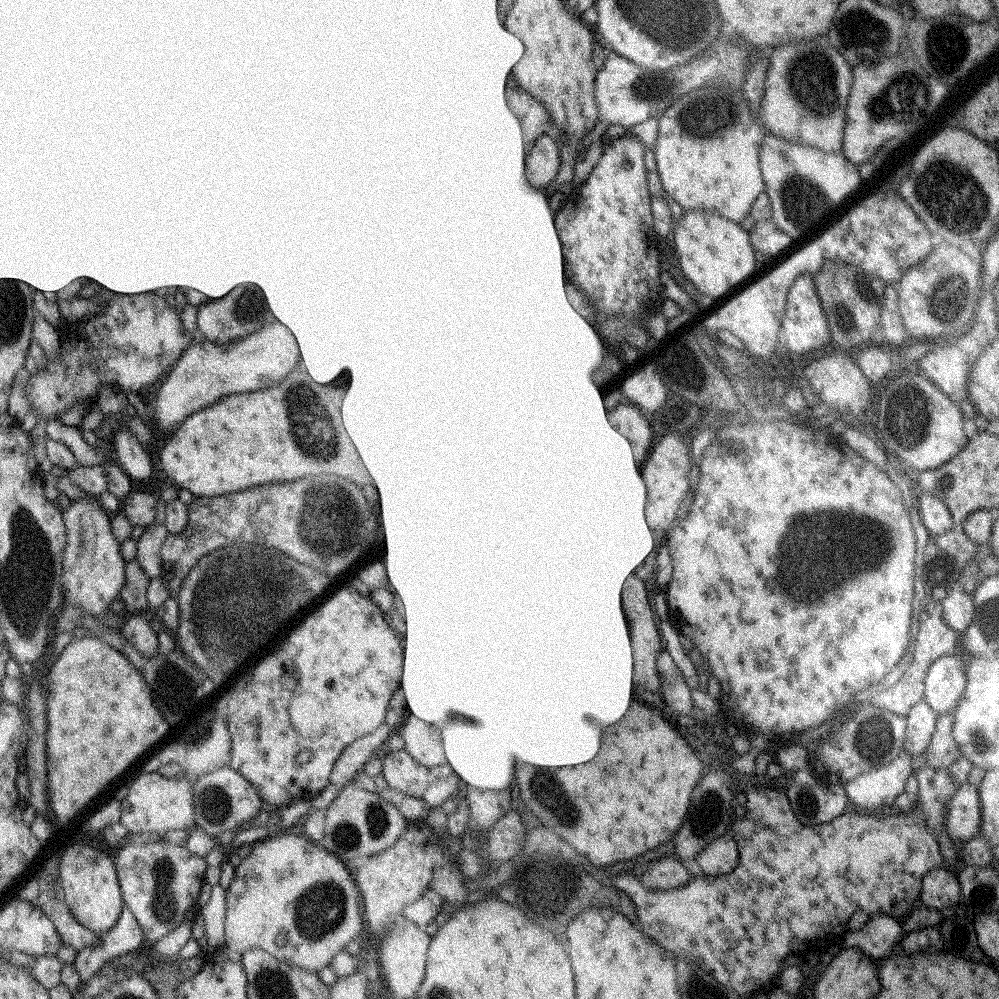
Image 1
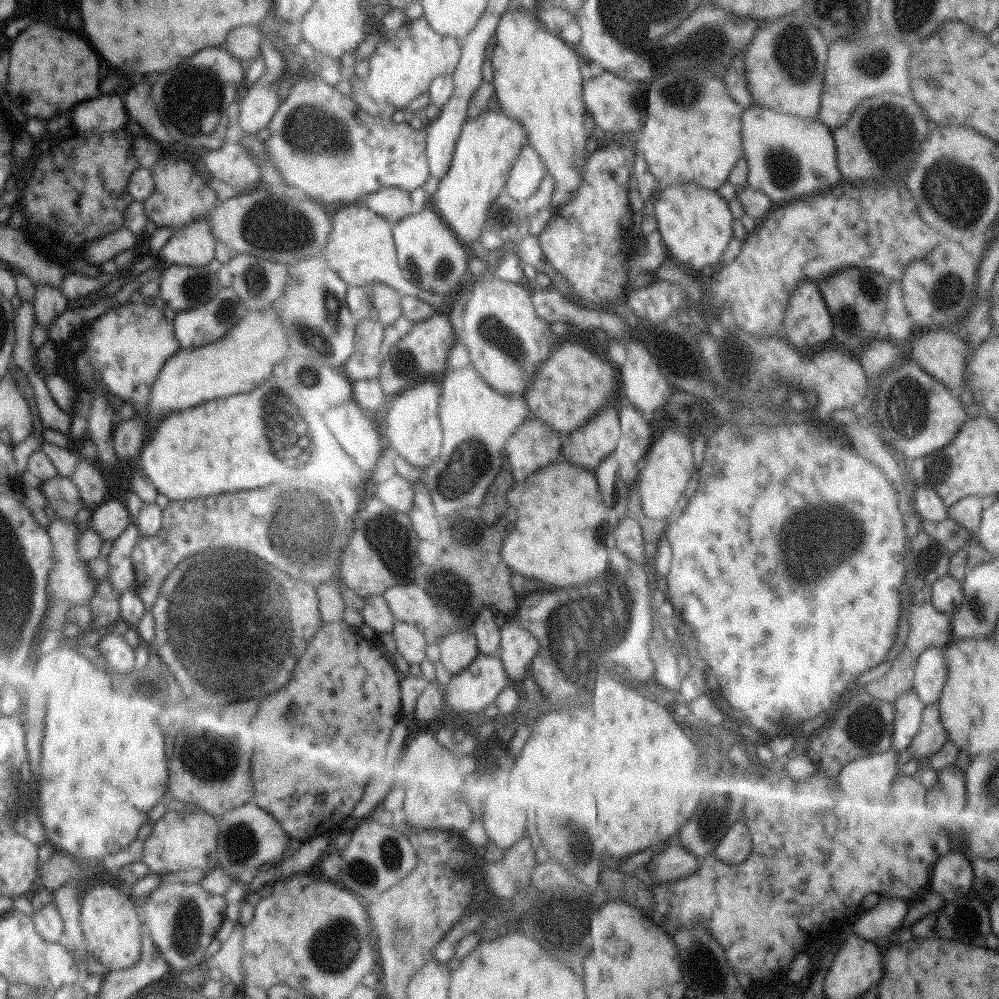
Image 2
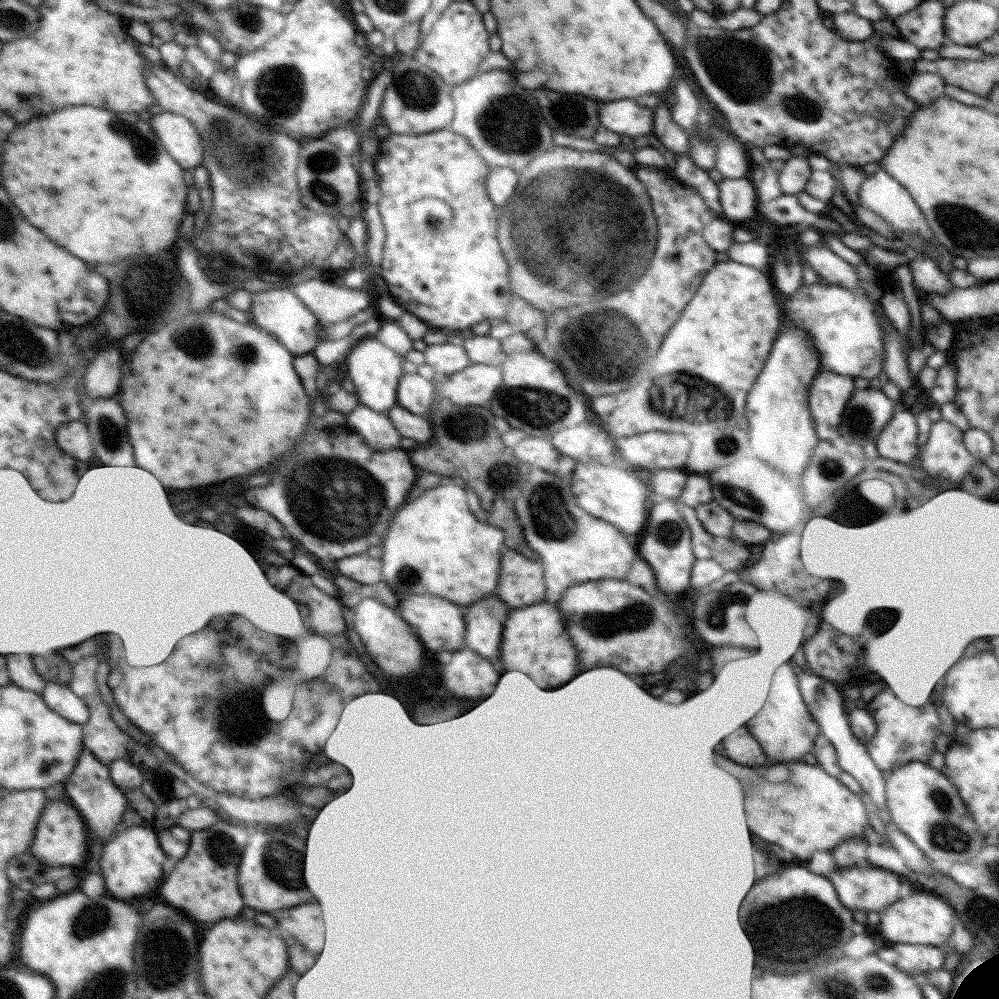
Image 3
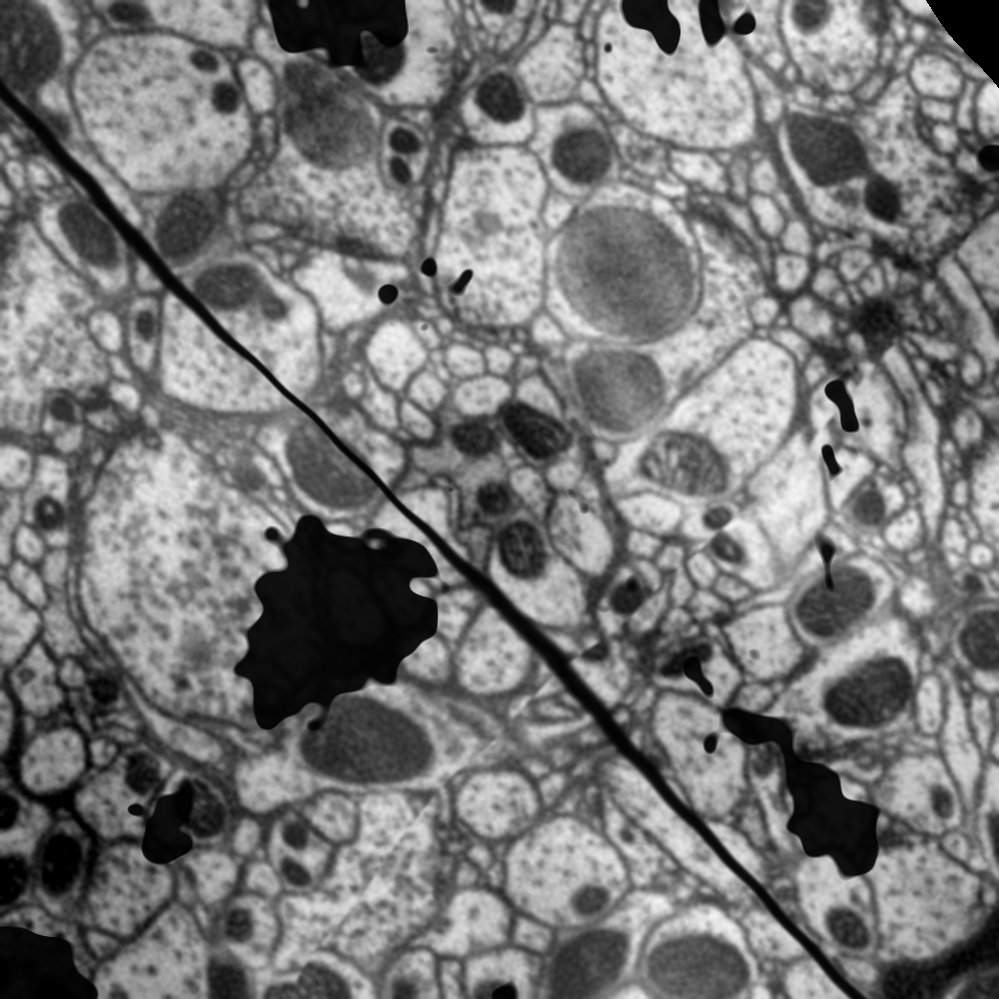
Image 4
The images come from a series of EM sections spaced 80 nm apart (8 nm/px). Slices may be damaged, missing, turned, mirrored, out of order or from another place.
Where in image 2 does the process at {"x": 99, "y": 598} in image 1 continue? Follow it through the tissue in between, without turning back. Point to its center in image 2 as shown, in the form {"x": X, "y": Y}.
{"x": 71, "y": 582}

